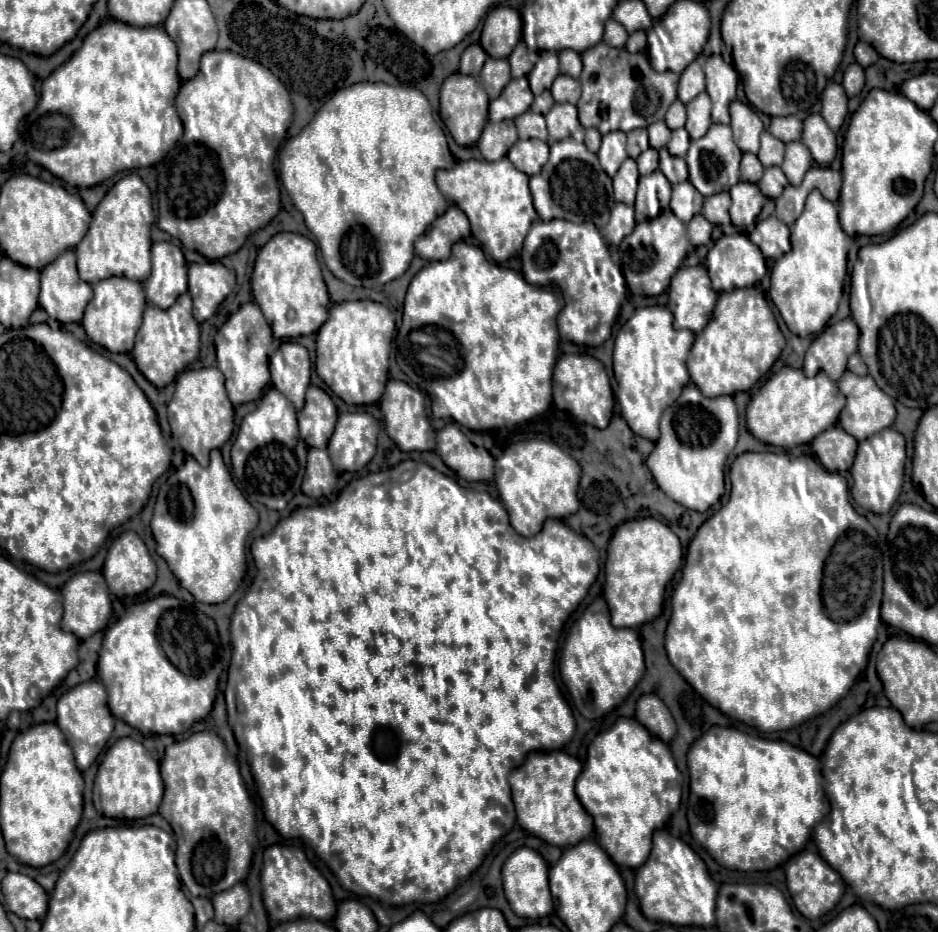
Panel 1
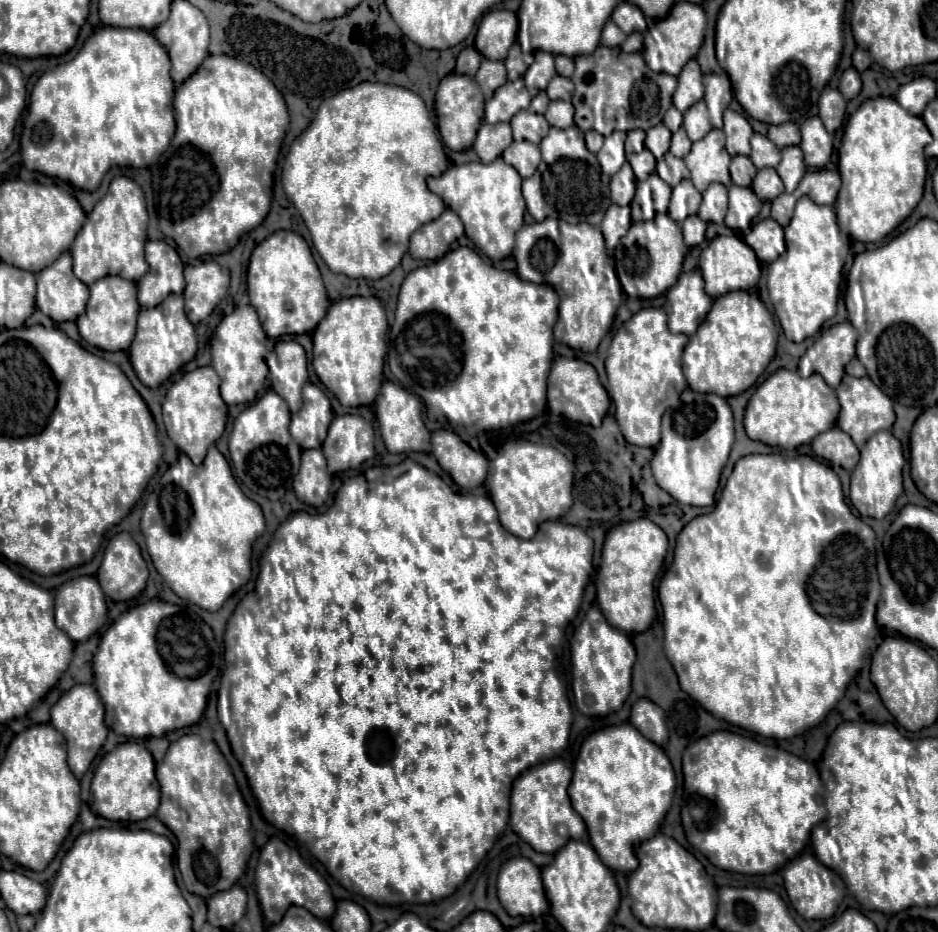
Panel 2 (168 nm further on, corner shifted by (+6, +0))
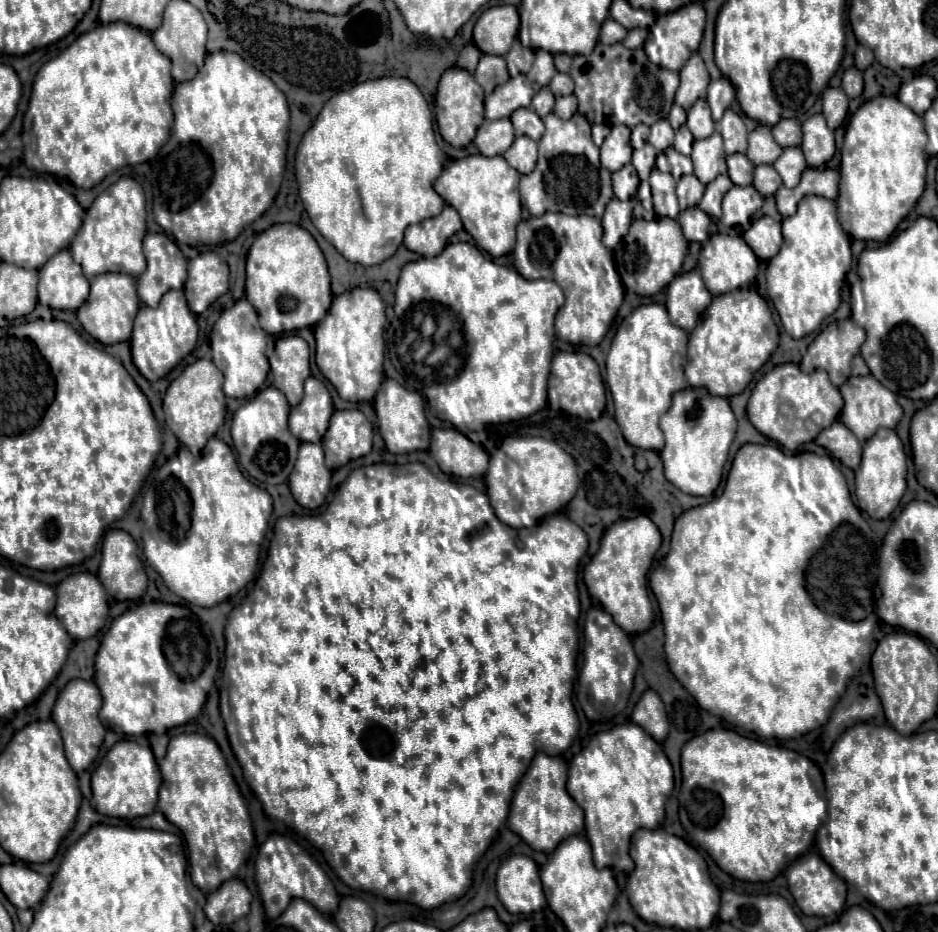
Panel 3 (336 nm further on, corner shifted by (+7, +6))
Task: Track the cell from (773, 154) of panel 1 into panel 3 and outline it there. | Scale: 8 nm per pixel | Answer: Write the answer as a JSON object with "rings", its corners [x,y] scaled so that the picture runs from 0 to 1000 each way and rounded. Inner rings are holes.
{"rings":[[[809,134],[805,141],[799,143],[796,168],[803,177],[824,177],[833,164],[835,160],[824,151],[824,145],[820,143],[818,134]]]}

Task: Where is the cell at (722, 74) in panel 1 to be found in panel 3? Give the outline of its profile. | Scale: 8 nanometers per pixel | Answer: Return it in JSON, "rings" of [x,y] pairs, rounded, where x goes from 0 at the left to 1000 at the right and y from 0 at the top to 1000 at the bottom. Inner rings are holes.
{"rings":[[[769,83],[769,85],[756,89],[754,108],[760,119],[760,130],[769,128],[771,119],[781,111],[781,106],[784,106],[784,93],[779,91],[779,87],[775,83]]]}

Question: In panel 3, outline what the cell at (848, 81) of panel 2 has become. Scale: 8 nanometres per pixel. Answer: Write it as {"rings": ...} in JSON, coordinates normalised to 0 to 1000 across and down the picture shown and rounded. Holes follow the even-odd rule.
{"rings":[[[914,72],[901,74],[897,95],[899,95],[905,104],[916,104],[918,98],[920,98],[920,78],[918,78]]]}

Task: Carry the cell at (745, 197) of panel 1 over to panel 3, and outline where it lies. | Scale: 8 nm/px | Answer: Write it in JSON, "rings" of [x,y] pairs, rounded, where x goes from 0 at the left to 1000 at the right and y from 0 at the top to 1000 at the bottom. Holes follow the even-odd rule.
{"rings":[[[781,198],[771,216],[771,233],[769,233],[771,241],[777,244],[788,241],[796,246],[801,241],[801,233],[811,224],[811,218],[813,218],[813,209],[807,207],[803,198],[796,201]]]}

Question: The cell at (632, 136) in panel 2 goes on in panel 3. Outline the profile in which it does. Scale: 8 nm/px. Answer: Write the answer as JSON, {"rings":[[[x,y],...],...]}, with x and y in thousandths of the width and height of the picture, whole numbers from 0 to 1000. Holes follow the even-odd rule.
{"rings":[[[681,133],[673,139],[672,153],[675,160],[683,160],[689,151],[693,142],[693,136]]]}

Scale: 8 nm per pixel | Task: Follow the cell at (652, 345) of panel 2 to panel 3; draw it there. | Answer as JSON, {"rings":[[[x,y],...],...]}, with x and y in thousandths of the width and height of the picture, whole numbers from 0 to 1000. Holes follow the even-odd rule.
{"rings":[[[683,327],[660,349],[647,381],[647,415],[656,432],[656,452],[671,477],[707,482],[709,469],[703,460],[703,447],[713,439],[717,422],[732,415],[728,402],[730,372],[732,355],[713,344],[709,327]]]}

